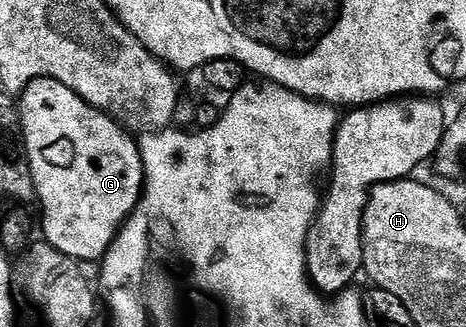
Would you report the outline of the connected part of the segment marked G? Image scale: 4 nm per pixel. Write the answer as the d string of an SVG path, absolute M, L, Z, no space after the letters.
M37 78L36 81L29 82L26 85L26 89L21 91L20 94L20 113L22 116L22 145L26 147L28 164L30 165L32 180L34 181L36 202L37 205L42 205L42 234L46 237L43 238L45 245L64 252L64 256L74 259L79 264L87 264L86 262L94 261L97 263L99 260L105 259L107 252L114 246L115 239L118 237L122 227L125 226L126 219L138 208L142 198L145 176L139 143L135 139L133 142L130 139L133 137L123 127L119 126L113 118L103 114L101 110L92 108L84 99L76 96L76 92L72 92L72 88L68 88L51 78Z

